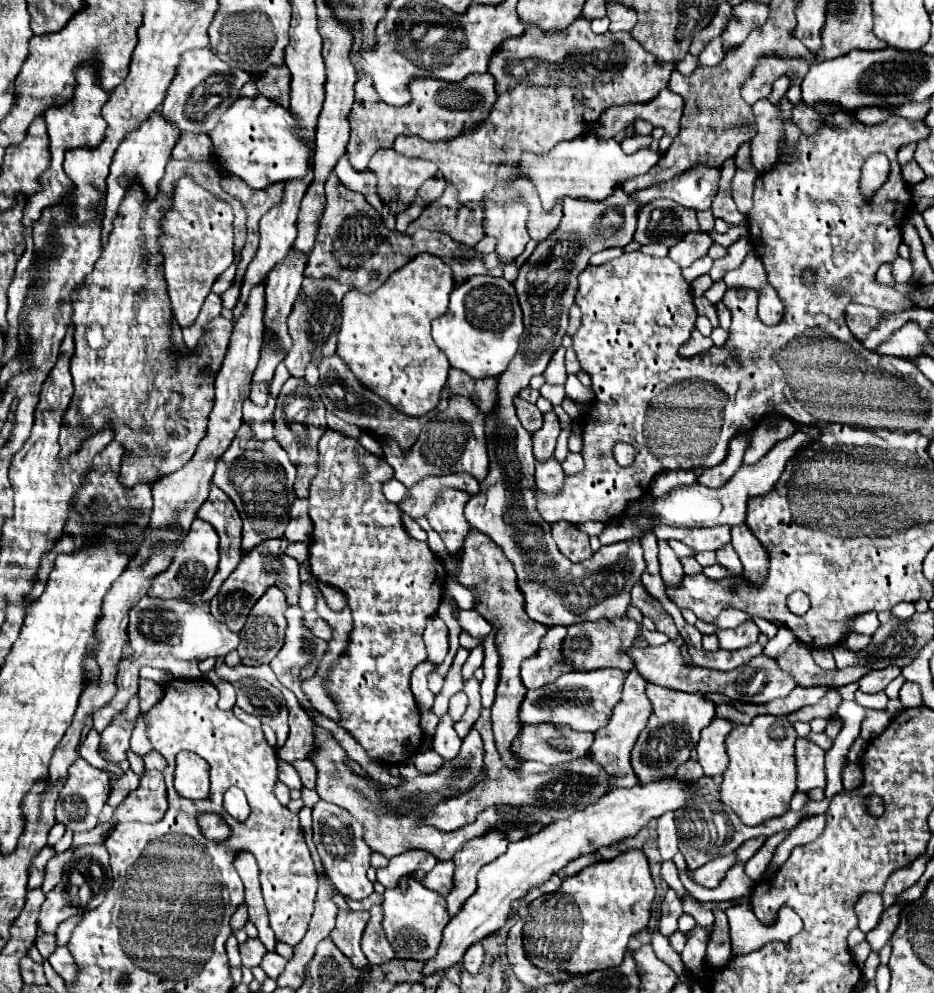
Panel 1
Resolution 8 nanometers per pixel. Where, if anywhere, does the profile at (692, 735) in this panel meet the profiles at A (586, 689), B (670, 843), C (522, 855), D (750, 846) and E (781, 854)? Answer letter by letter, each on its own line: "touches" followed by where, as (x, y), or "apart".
A: apart
B: apart
C: touches (656, 780)
D: apart
E: apart

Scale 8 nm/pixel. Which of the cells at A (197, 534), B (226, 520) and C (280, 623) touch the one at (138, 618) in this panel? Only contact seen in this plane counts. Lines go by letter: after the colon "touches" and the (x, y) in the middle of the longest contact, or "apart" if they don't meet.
A: touches (174, 598)
B: touches (195, 603)
C: touches (238, 642)

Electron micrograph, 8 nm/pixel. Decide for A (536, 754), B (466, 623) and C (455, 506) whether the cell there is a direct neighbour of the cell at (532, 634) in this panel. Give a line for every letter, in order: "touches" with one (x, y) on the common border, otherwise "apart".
A: touches (511, 744)
B: touches (483, 618)
C: touches (463, 543)

